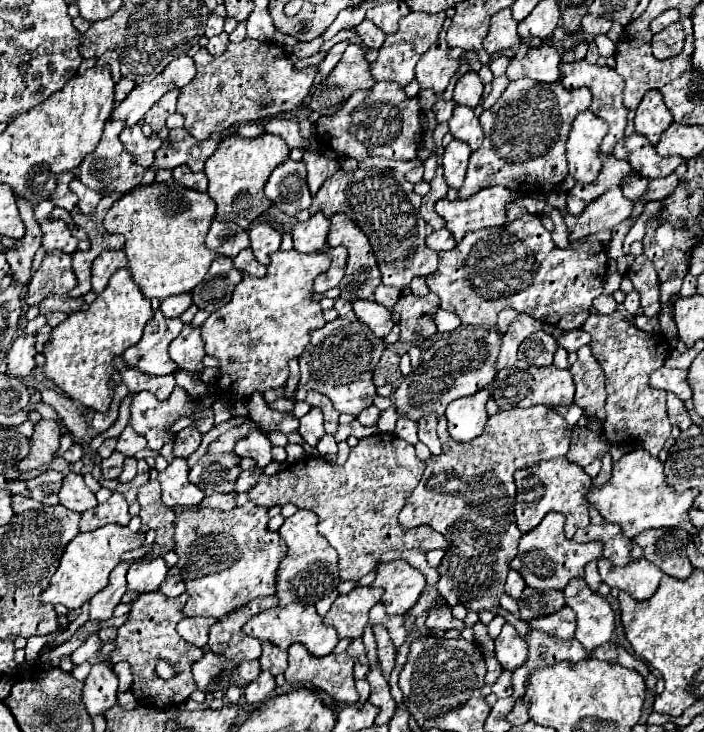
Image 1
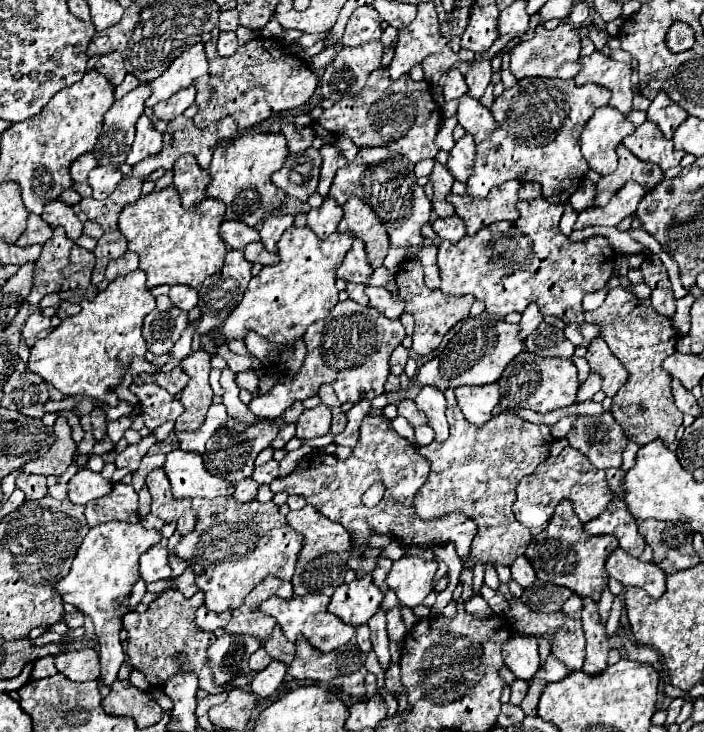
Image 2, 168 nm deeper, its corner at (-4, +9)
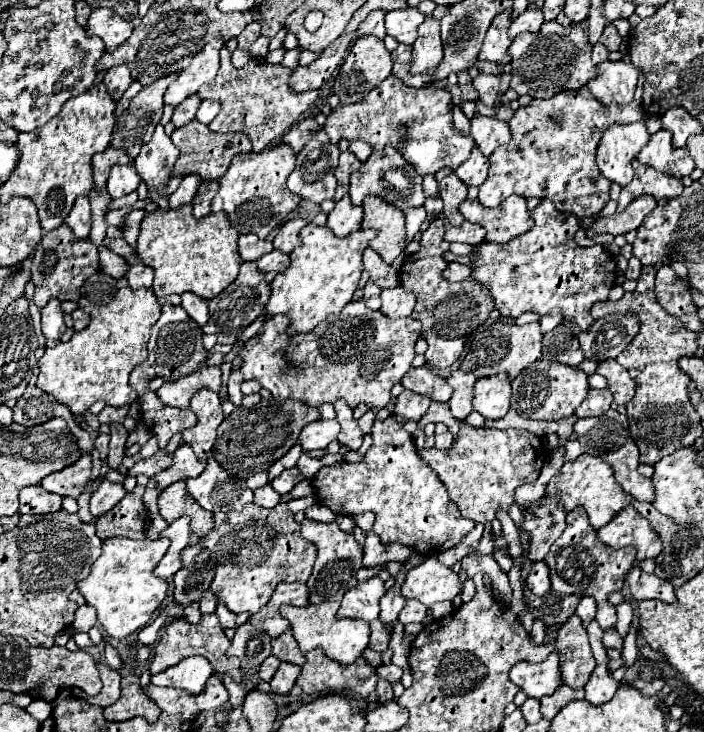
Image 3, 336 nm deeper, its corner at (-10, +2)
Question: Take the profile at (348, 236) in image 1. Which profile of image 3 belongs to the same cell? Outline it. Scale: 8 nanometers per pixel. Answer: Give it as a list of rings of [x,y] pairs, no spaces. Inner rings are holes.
[[[365,197],[361,229],[369,227],[379,231],[369,247],[377,251],[385,263],[393,263],[395,257],[401,255],[405,249],[405,215],[399,209],[381,201],[379,197]]]

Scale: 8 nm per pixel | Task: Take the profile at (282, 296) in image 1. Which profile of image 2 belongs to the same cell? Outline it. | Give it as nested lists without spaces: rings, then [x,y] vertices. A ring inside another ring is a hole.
[[[291,226],[281,240],[277,242],[277,250],[279,250],[279,264],[275,266],[265,266],[257,276],[251,278],[245,298],[243,302],[231,312],[231,316],[225,320],[225,324],[219,328],[219,332],[223,334],[223,338],[245,338],[247,332],[259,332],[261,336],[265,336],[269,342],[275,342],[281,346],[293,346],[293,342],[297,338],[301,338],[307,330],[309,324],[313,324],[315,320],[325,318],[333,306],[339,302],[339,290],[335,286],[337,280],[337,268],[341,266],[345,254],[349,252],[351,244],[353,244],[353,232],[333,232],[327,238],[317,238],[315,234],[311,234],[311,230],[307,230],[307,226]]]

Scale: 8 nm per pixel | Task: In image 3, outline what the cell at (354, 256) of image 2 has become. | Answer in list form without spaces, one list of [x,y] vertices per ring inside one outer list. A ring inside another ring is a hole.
[[[369,247],[363,253],[363,267],[369,273],[371,281],[375,281],[377,287],[391,289],[391,287],[397,287],[399,285],[397,271],[391,265],[383,263],[383,259],[373,249],[369,249]]]

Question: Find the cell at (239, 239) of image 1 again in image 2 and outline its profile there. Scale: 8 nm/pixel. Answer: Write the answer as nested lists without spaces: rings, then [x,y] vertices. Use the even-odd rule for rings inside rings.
[[[225,220],[221,224],[221,238],[233,250],[243,250],[247,244],[261,240],[255,228],[249,228],[243,222],[231,222],[231,220]]]

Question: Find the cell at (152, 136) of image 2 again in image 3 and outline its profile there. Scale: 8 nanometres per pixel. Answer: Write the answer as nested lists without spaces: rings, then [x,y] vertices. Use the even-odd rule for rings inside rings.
[[[157,125],[151,141],[147,145],[143,145],[141,153],[133,161],[139,177],[151,189],[151,199],[161,209],[167,209],[169,201],[165,195],[159,193],[159,189],[169,181],[169,175],[171,175],[171,169],[173,169],[173,163],[177,161],[177,157],[179,157],[179,149],[165,135],[163,125]]]

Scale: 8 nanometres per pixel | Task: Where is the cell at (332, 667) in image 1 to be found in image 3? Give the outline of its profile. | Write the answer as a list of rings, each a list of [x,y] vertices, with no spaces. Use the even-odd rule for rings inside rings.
[[[313,649],[305,655],[307,663],[301,667],[301,675],[297,677],[297,685],[305,691],[305,693],[317,693],[323,695],[325,693],[339,693],[339,695],[357,695],[363,697],[367,703],[375,703],[377,695],[375,695],[375,685],[377,685],[377,673],[375,669],[363,659],[359,657],[355,663],[349,665],[341,665],[337,661],[331,661],[321,649]]]

